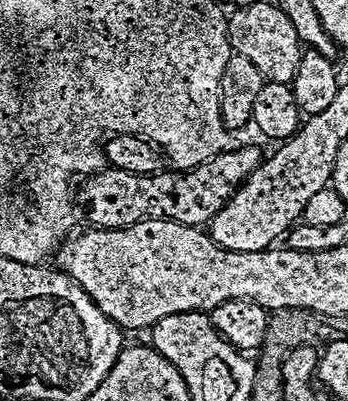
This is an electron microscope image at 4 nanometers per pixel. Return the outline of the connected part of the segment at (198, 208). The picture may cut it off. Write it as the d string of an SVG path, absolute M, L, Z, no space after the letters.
M251 145L240 149L228 147L216 157L203 161L197 167L182 171L134 173L114 167L100 168L83 185L87 200L87 217L97 229L124 229L138 221L165 219L182 225L206 226L225 207L225 203L238 191L243 180L259 166L261 153Z

